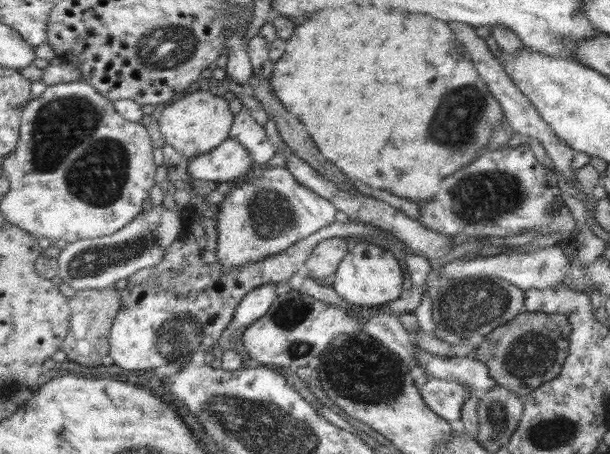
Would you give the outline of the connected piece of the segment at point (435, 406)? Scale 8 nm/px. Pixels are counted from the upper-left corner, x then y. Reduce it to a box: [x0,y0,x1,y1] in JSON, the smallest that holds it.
[420,377,478,422]

